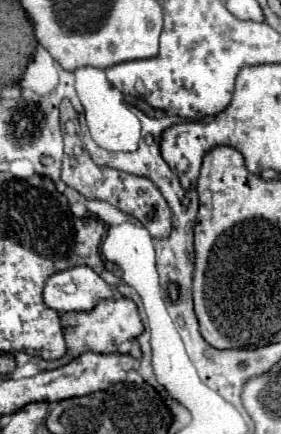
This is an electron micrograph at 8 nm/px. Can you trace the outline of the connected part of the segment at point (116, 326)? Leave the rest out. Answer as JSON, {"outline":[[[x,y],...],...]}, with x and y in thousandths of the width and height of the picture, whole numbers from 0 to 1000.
{"outline":[[[463,687],[427,691],[356,691],[320,719],[235,719],[221,724],[221,751],[256,751],[228,760],[242,811],[214,829],[149,829],[114,825],[121,839],[135,839],[149,853],[192,853],[214,843],[235,843],[249,829],[285,820],[292,811],[349,811],[349,816],[406,816],[420,797],[448,783],[477,783],[512,765],[512,751],[491,728],[491,710]]]}

